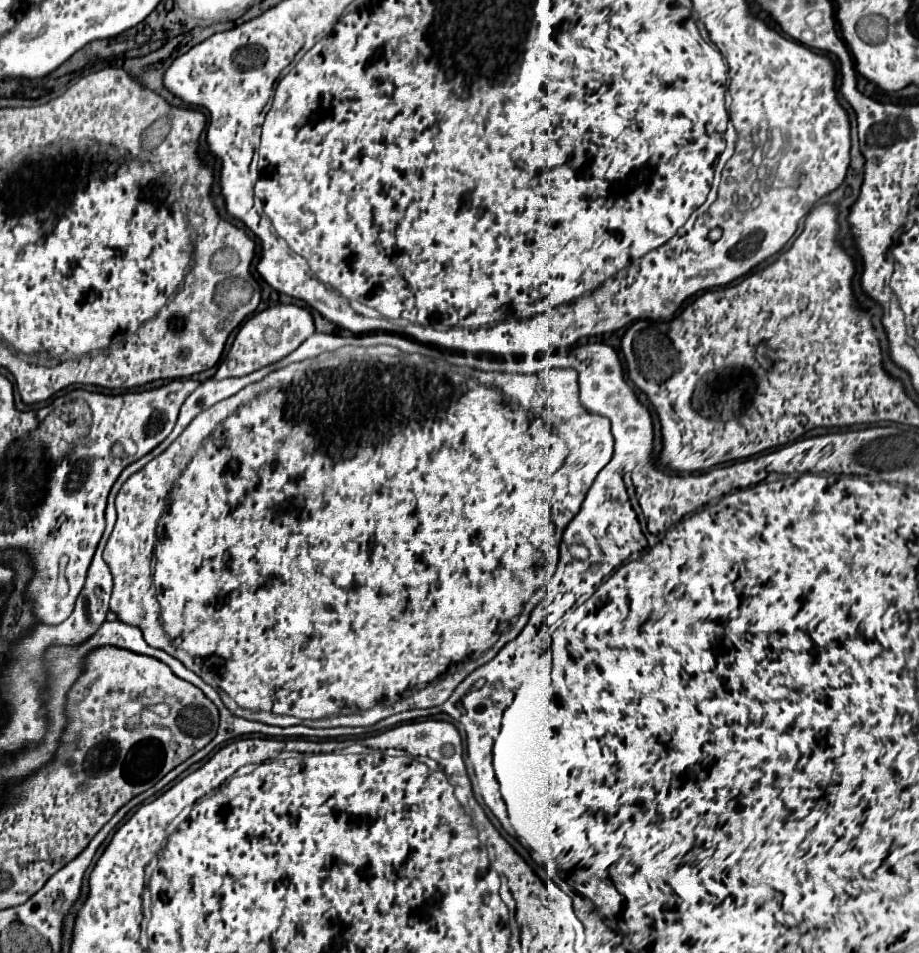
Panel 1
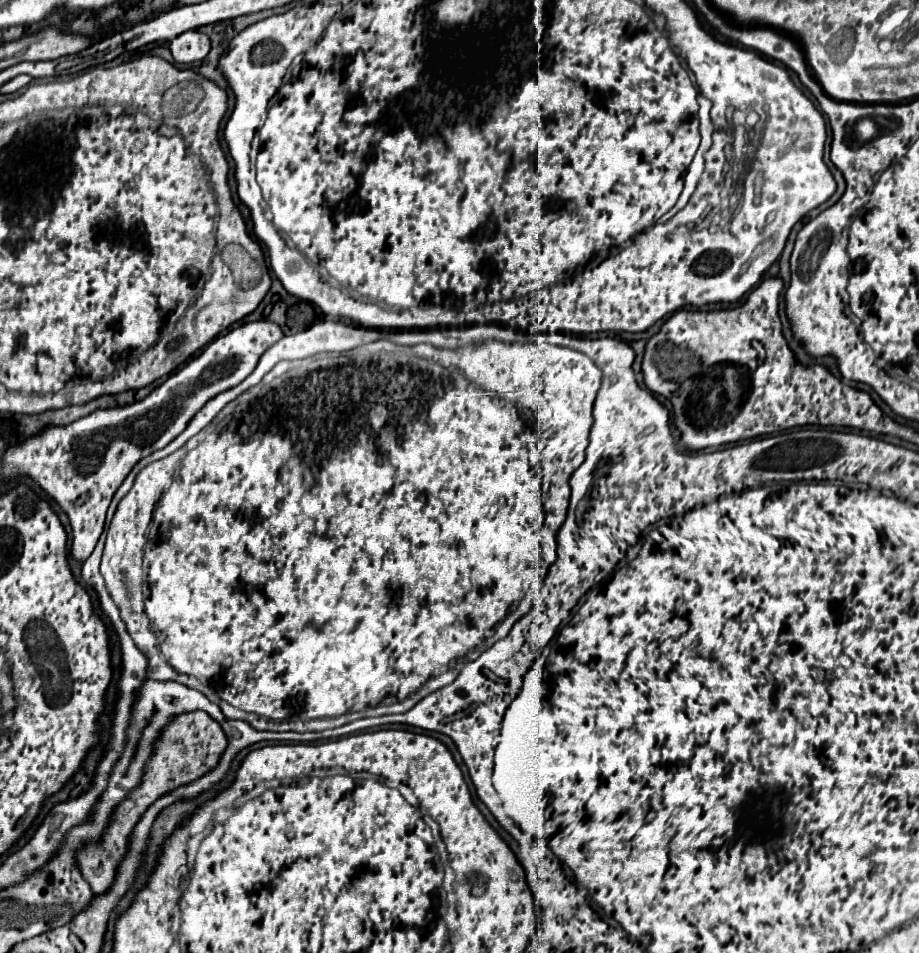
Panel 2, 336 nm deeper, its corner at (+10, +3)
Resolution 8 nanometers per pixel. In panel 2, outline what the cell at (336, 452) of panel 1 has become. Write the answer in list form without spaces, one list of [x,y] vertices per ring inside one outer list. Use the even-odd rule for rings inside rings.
[[[484,340],[484,342],[468,344],[456,350],[420,344],[420,346],[408,346],[408,348],[394,346],[390,352],[408,352],[416,356],[386,354],[386,352],[370,354],[362,348],[354,348],[354,350],[348,350],[346,354],[344,352],[320,354],[316,358],[310,358],[308,362],[300,362],[298,366],[288,368],[282,376],[272,376],[270,372],[260,384],[244,392],[244,396],[240,396],[234,404],[230,402],[224,408],[224,412],[216,416],[214,424],[208,424],[208,428],[200,432],[202,438],[196,444],[190,440],[186,444],[188,448],[186,456],[182,446],[174,454],[158,462],[152,462],[136,476],[132,490],[120,500],[118,510],[110,522],[100,572],[106,580],[112,600],[116,602],[116,606],[120,608],[120,614],[124,616],[124,622],[128,626],[132,640],[150,660],[148,672],[152,680],[166,682],[172,678],[172,682],[180,682],[190,688],[196,688],[196,680],[200,680],[202,684],[208,684],[222,698],[222,700],[214,698],[214,702],[222,708],[226,718],[244,720],[256,730],[278,728],[274,726],[274,722],[268,722],[264,718],[314,720],[314,718],[326,718],[326,716],[340,716],[340,718],[328,718],[328,728],[336,728],[366,716],[408,712],[414,704],[418,704],[418,700],[426,698],[428,694],[432,694],[434,690],[442,686],[448,686],[460,672],[460,668],[452,668],[456,660],[464,658],[466,652],[474,650],[482,640],[490,638],[502,620],[504,620],[505,638],[513,624],[531,610],[533,593],[540,593],[548,570],[557,559],[556,534],[566,518],[566,508],[570,498],[568,478],[584,462],[584,452],[586,452],[590,428],[594,422],[592,406],[602,384],[600,368],[582,352],[544,344],[544,342],[506,344],[498,340]],[[514,404],[528,406],[533,413],[536,430],[532,430],[530,426],[522,422]],[[170,664],[176,666],[180,674],[194,676],[196,680],[186,676],[174,678],[174,674],[178,676],[178,672]]]

